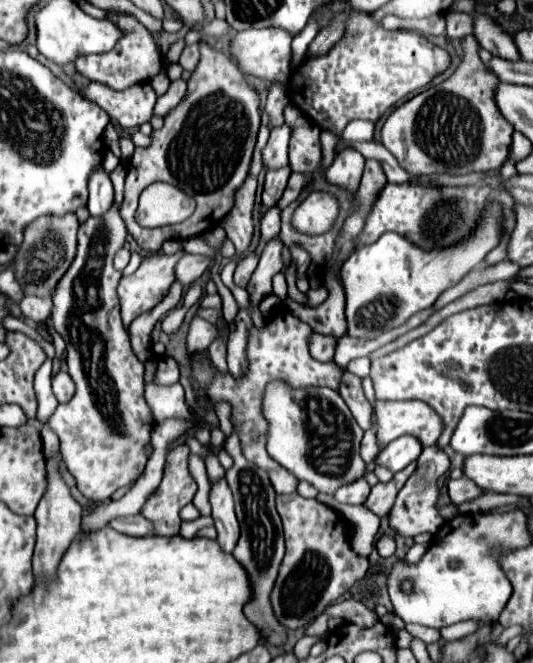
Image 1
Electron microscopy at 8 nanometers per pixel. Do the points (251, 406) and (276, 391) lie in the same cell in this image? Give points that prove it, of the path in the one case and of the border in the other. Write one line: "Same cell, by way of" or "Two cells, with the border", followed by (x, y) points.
Two cells, with the border (292, 475), (266, 449), (268, 424), (262, 413), (262, 397), (266, 385), (271, 380), (281, 379), (295, 388), (320, 386), (338, 390)

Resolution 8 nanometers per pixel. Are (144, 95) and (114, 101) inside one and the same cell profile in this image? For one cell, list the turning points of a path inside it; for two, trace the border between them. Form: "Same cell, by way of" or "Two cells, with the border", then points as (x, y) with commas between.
Same cell, by way of (130, 100)

